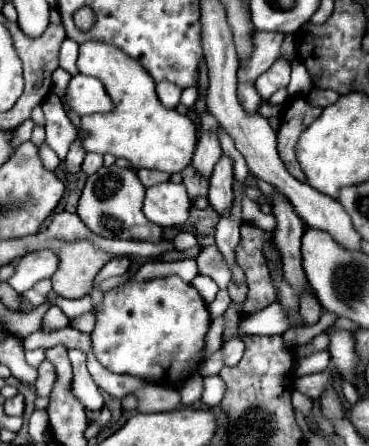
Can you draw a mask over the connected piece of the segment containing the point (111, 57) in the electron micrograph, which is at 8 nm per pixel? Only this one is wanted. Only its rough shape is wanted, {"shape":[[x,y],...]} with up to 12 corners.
{"shape":[[80,45],[78,69],[116,105],[82,117],[82,149],[180,173],[194,121],[114,45]]}

